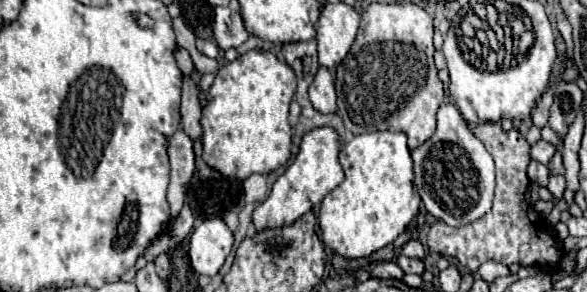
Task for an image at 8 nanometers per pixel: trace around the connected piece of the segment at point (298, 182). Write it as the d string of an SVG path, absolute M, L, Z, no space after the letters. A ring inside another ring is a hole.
M315 128L303 136L301 150L293 164L277 178L271 188L271 194L265 202L261 202L253 212L255 230L275 230L275 226L291 226L291 222L299 220L305 212L311 212L317 200L323 200L325 192L333 190L343 182L343 170L337 160L339 154L339 136L333 128ZM315 190L321 190L321 198Z

